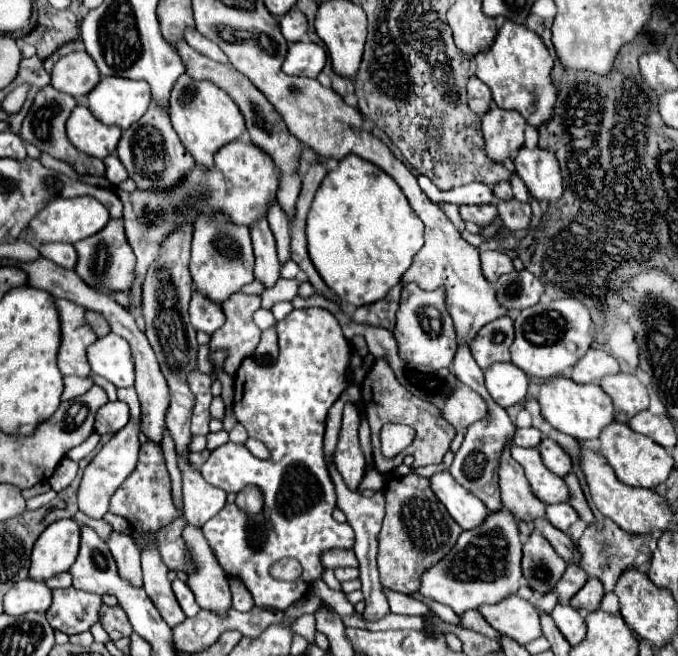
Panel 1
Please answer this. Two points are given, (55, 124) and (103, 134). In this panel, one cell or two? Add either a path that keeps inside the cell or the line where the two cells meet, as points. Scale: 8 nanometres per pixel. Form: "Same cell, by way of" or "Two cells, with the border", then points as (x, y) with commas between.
Two cells, with the border (78, 105), (73, 109), (66, 122), (68, 140), (79, 151), (103, 160)

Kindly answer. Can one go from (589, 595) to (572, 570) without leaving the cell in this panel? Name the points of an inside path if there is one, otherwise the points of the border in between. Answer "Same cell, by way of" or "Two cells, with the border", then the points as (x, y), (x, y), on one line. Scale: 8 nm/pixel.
Two cells, with the border (568, 603), (585, 586), (588, 576)

